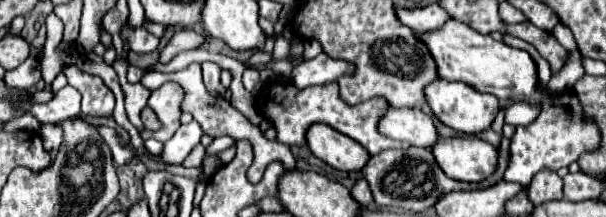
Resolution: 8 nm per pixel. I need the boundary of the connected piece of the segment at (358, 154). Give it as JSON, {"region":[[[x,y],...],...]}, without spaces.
{"region":[[[311,124],[305,140],[319,160],[337,170],[361,170],[365,166],[365,160],[369,158],[369,152],[365,152],[365,148],[361,148],[353,138],[343,136],[327,124]]]}

